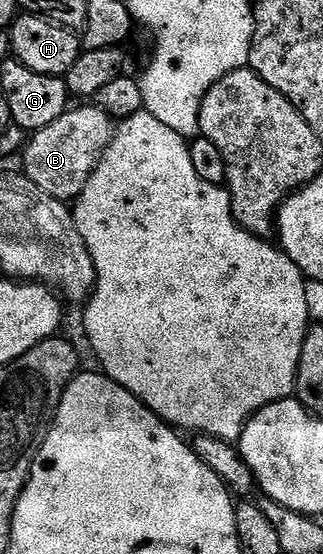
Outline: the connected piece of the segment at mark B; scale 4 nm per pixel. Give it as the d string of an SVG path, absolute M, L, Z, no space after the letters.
M95 104L72 107L58 121L32 135L22 155L24 175L57 200L74 201L97 168L114 131L112 117Z

